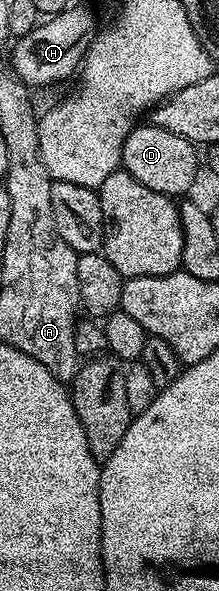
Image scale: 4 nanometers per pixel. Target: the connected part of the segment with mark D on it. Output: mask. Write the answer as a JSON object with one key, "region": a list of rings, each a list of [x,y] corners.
{"region":[[[151,123],[137,124],[126,135],[120,163],[127,173],[142,183],[142,187],[150,187],[150,191],[158,191],[176,199],[184,195],[179,193],[186,192],[196,181],[196,149],[193,142],[174,131]]]}

